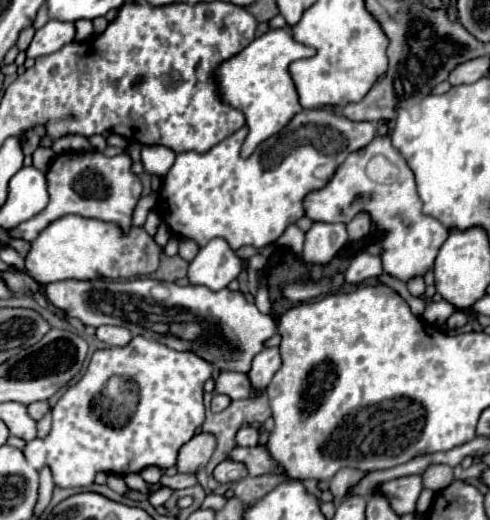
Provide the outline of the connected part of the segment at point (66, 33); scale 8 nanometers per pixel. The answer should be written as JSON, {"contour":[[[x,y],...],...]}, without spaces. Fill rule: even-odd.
{"contour":[[[50,20],[44,28],[40,28],[30,44],[30,48],[26,50],[28,58],[38,58],[38,56],[46,56],[52,54],[56,50],[60,50],[64,44],[74,42],[76,38],[76,26],[74,22],[60,22],[60,20]]]}

